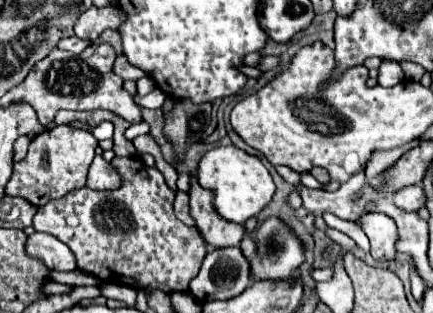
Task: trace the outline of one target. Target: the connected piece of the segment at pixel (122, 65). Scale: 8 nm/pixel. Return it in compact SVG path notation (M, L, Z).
M118 55L118 57L116 57L114 73L118 73L122 79L140 79L140 77L144 77L144 75L146 75L142 69L138 69L138 67L130 65L130 63L126 61L126 57L124 57L124 55Z

